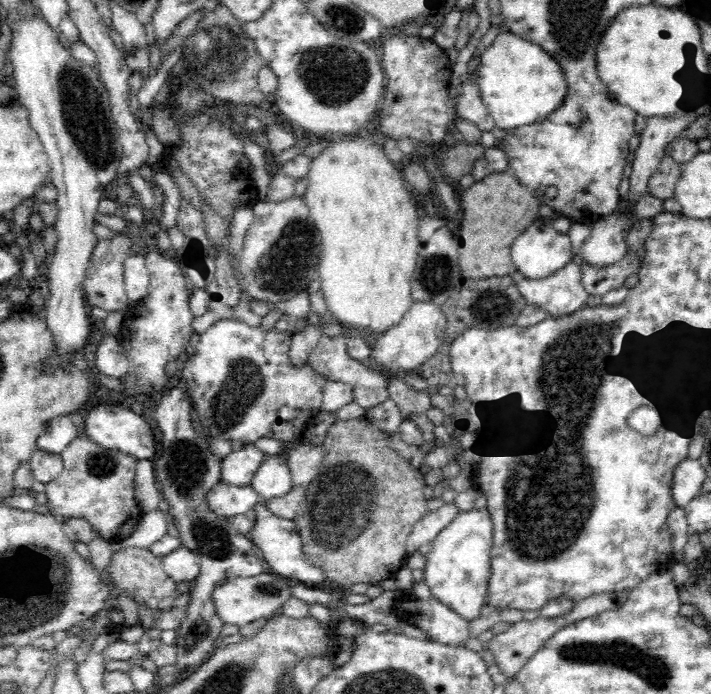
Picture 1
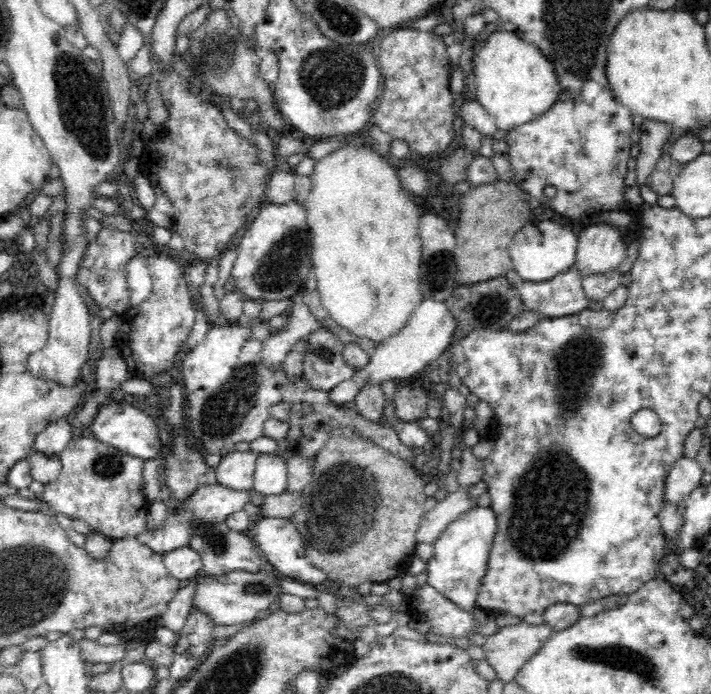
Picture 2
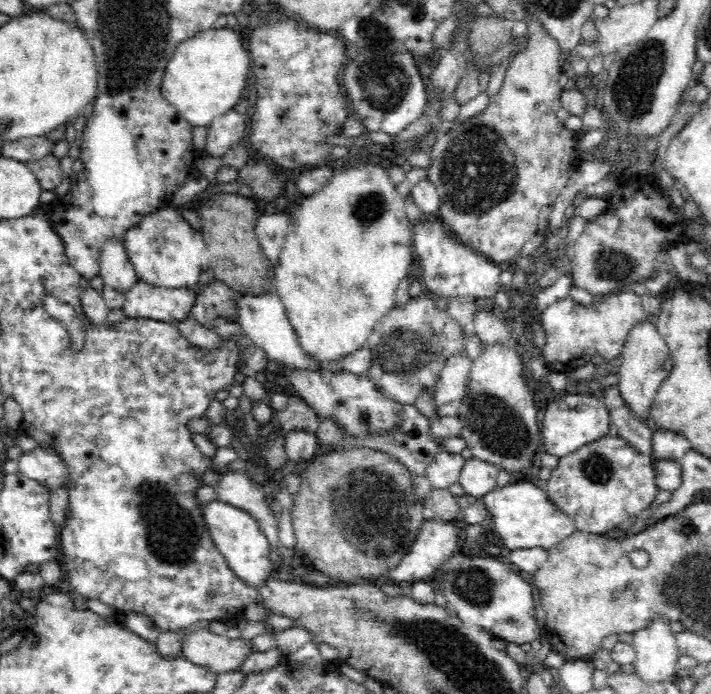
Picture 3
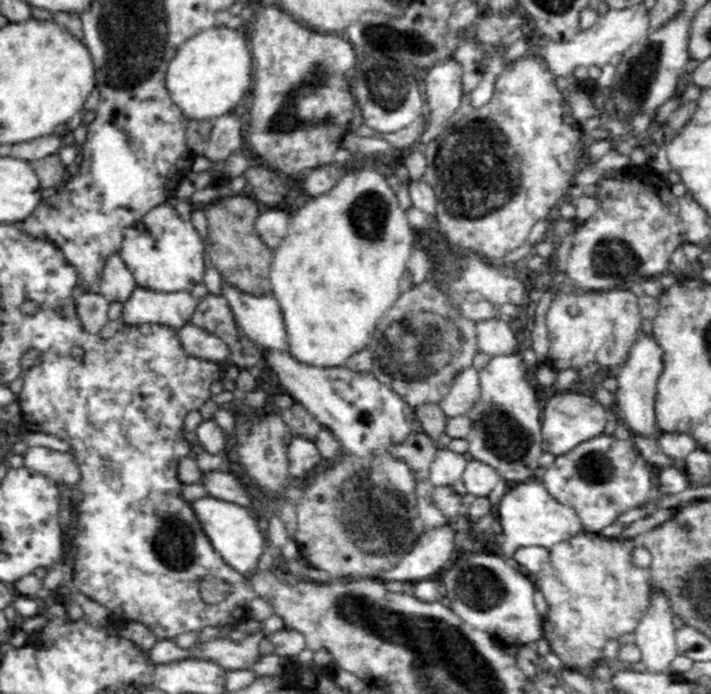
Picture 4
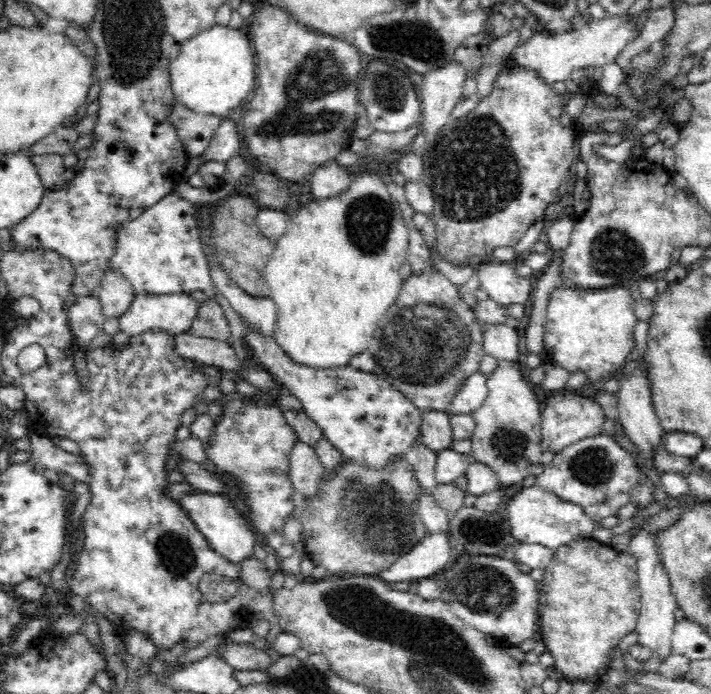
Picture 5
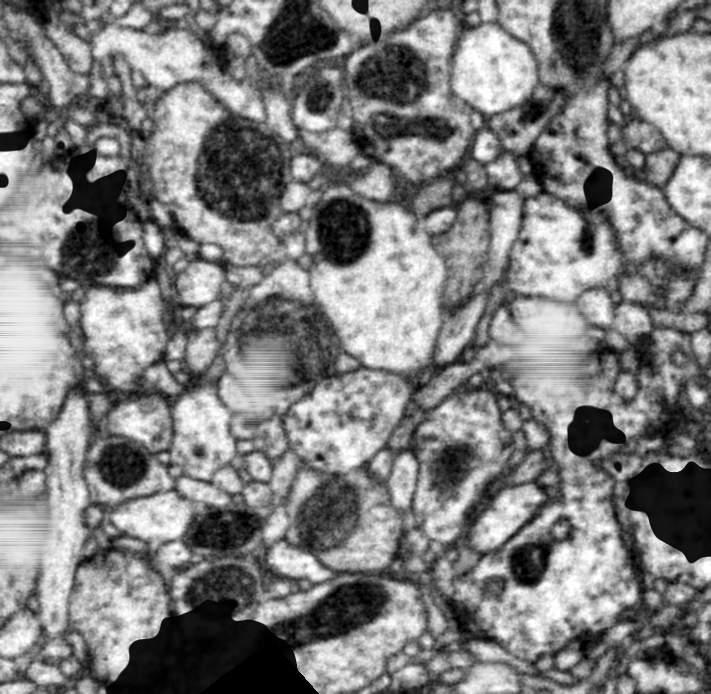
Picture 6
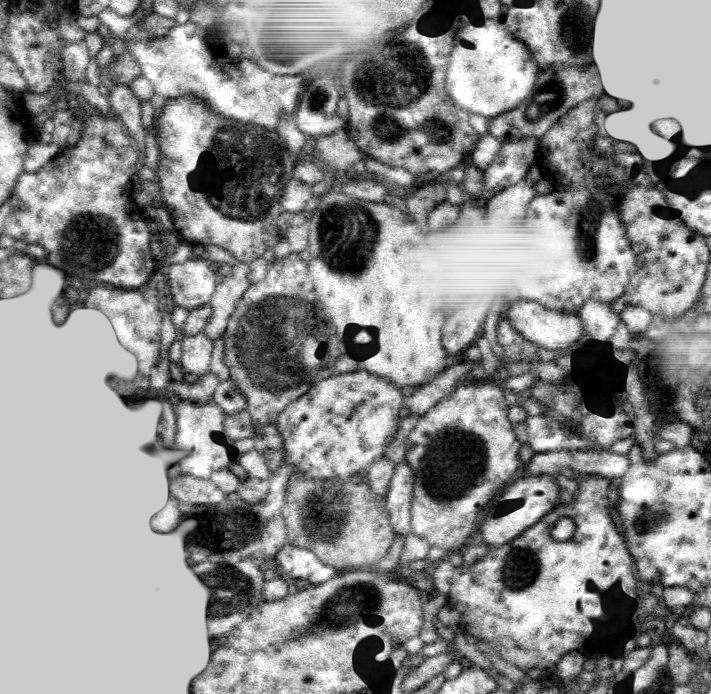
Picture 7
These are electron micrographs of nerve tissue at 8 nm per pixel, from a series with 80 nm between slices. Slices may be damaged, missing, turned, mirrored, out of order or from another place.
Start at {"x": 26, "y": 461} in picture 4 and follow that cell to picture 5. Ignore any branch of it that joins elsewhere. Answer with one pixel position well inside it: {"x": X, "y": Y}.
{"x": 42, "y": 451}

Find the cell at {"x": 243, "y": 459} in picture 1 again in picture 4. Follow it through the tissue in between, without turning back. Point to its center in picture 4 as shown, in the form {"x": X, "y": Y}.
{"x": 478, "y": 479}

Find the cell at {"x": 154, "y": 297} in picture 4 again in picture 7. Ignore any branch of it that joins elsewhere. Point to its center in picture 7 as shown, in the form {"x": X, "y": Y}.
{"x": 550, "y": 330}

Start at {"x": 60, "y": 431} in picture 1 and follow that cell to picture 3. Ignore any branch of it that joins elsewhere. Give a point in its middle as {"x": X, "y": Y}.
{"x": 666, "y": 445}

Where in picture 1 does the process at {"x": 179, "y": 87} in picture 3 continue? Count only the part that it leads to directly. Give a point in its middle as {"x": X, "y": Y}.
{"x": 522, "y": 84}

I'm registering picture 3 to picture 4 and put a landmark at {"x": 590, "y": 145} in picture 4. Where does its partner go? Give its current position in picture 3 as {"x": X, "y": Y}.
{"x": 590, "y": 145}

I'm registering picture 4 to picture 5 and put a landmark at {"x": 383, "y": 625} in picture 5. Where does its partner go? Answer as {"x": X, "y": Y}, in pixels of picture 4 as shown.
{"x": 383, "y": 625}

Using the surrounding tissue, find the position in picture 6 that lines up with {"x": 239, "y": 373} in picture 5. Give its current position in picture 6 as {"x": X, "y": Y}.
{"x": 471, "y": 373}

